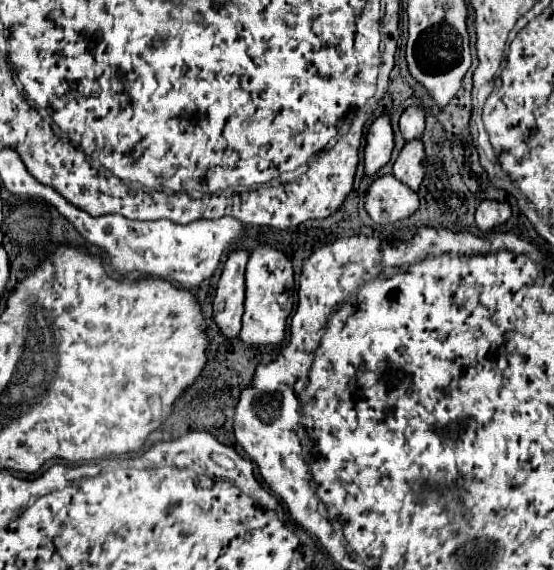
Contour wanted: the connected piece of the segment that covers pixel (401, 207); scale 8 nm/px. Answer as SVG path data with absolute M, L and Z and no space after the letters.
M393 174L377 176L365 194L365 210L377 224L391 224L411 216L419 208L419 198Z

